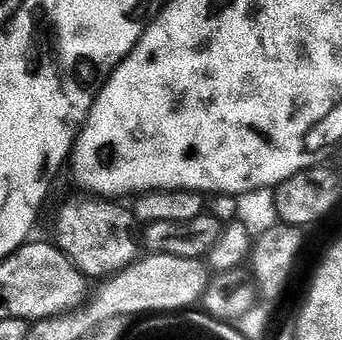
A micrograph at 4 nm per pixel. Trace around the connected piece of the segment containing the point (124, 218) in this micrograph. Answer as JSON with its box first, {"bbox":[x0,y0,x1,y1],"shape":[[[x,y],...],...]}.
{"bbox":[56,194,138,278],"shape":[[[95,194],[72,196],[56,212],[57,248],[67,254],[69,261],[76,264],[88,276],[107,278],[122,268],[127,268],[137,259],[138,221],[123,203]]]}

